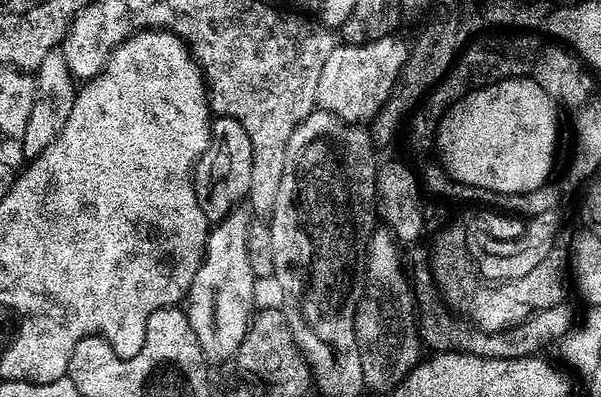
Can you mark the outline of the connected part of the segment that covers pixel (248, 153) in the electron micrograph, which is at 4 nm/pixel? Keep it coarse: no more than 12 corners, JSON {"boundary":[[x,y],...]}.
{"boundary":[[213,118],[194,164],[198,205],[225,219],[248,198],[252,146],[246,129]]}

